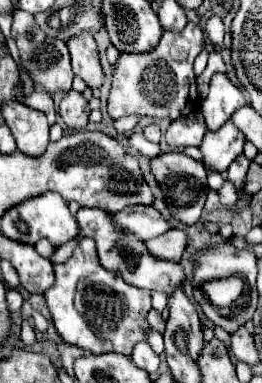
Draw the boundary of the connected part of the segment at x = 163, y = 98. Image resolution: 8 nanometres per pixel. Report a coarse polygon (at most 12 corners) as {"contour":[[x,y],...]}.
{"contour":[[202,28],[122,54],[110,116],[176,120],[190,104]]}

